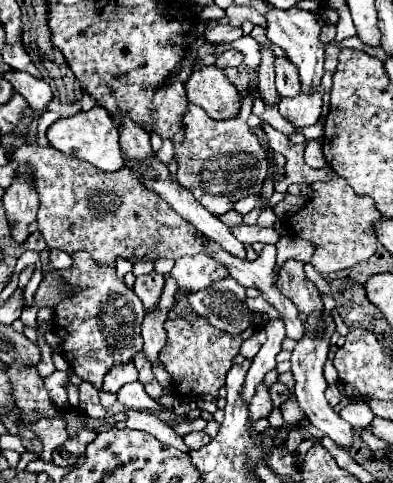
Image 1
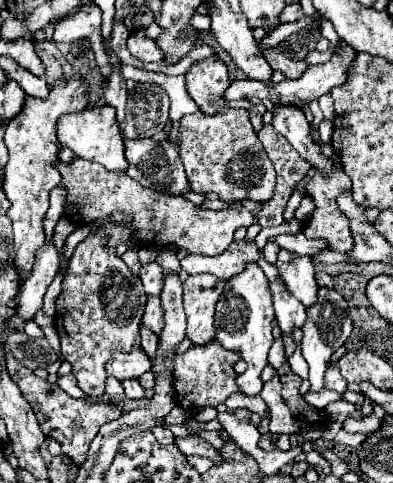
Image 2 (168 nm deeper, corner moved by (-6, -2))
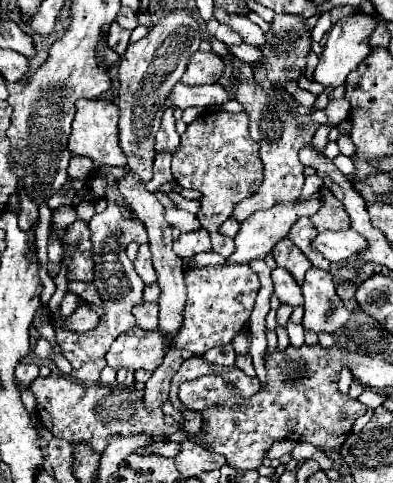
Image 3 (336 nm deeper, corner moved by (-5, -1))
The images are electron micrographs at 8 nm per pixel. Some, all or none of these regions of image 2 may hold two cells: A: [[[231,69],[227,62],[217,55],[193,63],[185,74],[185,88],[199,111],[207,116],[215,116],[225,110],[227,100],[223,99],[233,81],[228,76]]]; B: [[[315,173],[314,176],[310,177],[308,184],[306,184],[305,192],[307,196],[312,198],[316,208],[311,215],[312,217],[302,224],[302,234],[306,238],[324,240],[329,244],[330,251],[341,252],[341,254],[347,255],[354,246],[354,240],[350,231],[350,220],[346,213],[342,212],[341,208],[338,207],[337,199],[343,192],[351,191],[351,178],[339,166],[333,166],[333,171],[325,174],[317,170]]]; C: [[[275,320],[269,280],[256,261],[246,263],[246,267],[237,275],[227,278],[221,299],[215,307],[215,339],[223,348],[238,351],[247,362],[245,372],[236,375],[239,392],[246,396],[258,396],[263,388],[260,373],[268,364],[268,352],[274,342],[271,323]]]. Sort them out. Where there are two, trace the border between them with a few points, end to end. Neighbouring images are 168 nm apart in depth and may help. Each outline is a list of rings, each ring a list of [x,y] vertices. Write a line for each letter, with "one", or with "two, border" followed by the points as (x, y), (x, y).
A: one
B: one
C: one

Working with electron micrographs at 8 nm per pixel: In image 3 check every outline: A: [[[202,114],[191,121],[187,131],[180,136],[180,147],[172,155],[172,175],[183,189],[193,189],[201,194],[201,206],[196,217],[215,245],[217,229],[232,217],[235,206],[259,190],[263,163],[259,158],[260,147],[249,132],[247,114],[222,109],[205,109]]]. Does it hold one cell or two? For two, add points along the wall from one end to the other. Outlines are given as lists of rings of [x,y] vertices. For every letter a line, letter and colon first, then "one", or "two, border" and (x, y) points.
A: one

